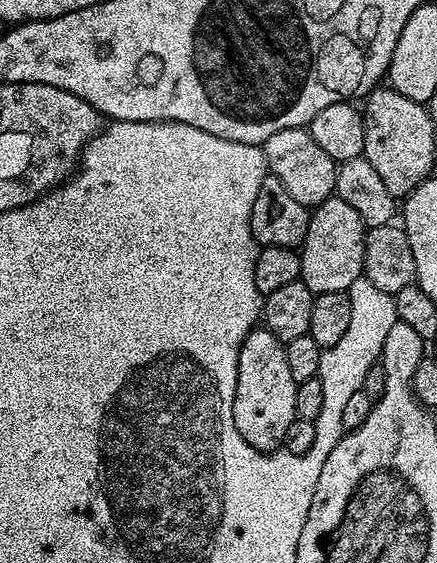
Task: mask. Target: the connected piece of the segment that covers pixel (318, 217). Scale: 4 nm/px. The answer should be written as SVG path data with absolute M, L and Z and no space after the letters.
M332 196L310 212L305 241L299 246L303 284L314 293L344 293L364 274L364 243L367 227L343 199Z

